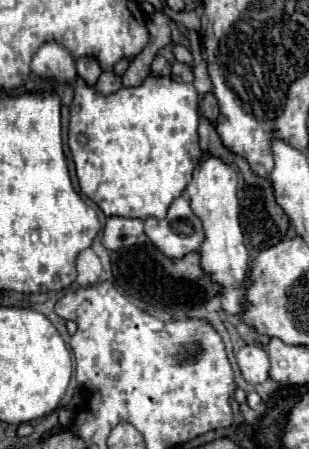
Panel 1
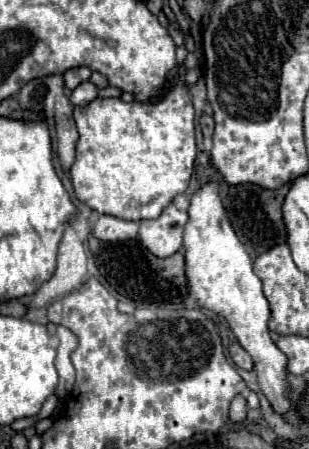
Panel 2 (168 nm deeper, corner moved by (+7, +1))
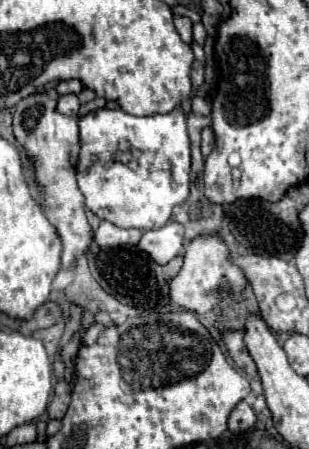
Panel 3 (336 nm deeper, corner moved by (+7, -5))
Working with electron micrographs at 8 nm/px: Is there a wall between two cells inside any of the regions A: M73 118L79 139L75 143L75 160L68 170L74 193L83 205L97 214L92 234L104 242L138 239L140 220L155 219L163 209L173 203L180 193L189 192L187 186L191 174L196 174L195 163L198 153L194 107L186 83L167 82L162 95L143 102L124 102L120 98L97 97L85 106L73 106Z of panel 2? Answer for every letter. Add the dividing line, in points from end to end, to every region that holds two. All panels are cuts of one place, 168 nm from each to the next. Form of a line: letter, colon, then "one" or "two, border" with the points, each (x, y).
A: two, border (97, 215), (107, 214), (122, 219), (139, 221)

